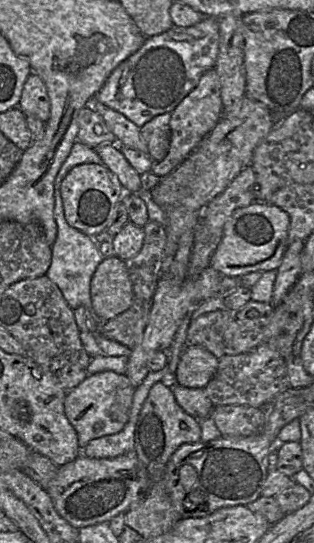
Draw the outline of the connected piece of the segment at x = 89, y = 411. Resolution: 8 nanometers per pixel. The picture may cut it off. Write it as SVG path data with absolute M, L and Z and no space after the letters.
M102 371L88 375L80 384L67 391L64 413L78 436L83 450L93 439L120 432L129 419L135 387L125 374Z

